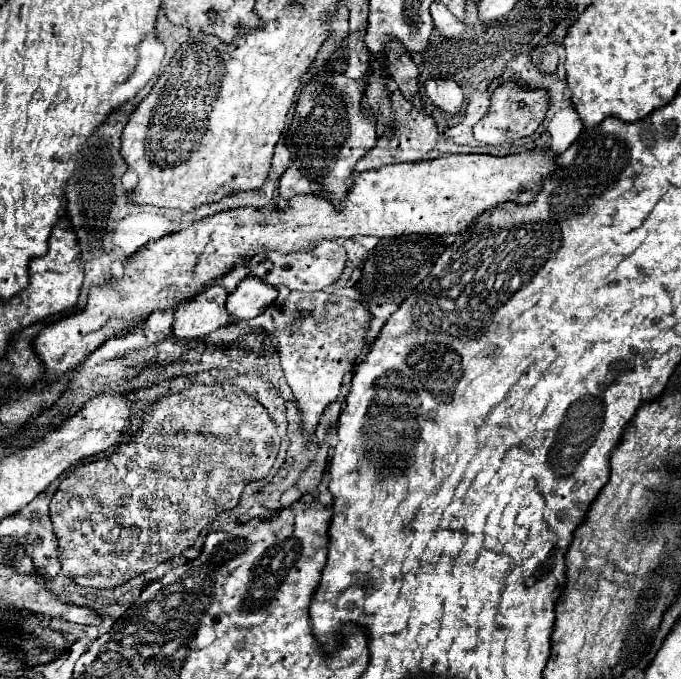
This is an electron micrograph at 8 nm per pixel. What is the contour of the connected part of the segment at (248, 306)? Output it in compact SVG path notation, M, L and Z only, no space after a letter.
M247 277L239 283L239 287L229 295L225 307L231 317L237 321L255 319L277 299L277 287L261 281L259 277Z

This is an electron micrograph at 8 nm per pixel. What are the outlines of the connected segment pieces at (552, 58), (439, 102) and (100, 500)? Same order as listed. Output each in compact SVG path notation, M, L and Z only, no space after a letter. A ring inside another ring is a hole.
M543 45L533 51L533 63L545 75L555 73L559 61L561 61L561 47L557 45Z
M429 79L423 83L425 97L447 115L457 115L464 102L461 87L451 79Z
M221 381L221 383L209 383L209 385L207 383L193 383L183 393L173 393L169 397L161 397L153 407L149 407L149 411L145 411L141 415L141 421L143 421L143 431L137 433L137 435L127 437L127 441L123 441L119 447L115 447L115 451L109 457L91 459L91 461L85 461L85 463L79 463L77 467L73 467L65 475L65 479L61 479L57 491L51 499L49 515L51 515L51 523L53 523L53 533L59 539L59 561L61 561L63 573L67 577L71 577L81 587L113 589L117 585L127 583L129 579L135 579L135 577L143 575L145 571L153 569L157 563L163 563L163 561L171 559L173 555L181 555L201 535L203 521L207 525L215 519L217 513L233 509L239 503L241 493L243 493L247 483L261 481L269 475L269 471L275 463L277 451L279 451L279 433L277 433L275 423L267 415L265 407L257 399L249 397L233 381Z

